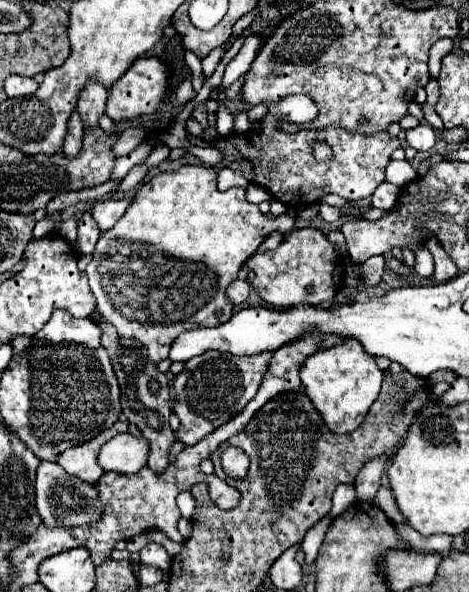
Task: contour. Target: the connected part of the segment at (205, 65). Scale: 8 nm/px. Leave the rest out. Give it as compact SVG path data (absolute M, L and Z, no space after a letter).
M226 42L222 48L212 50L212 52L202 60L202 70L204 70L204 76L206 76L206 78L212 78L216 66L220 64L220 60L222 60L222 56L224 56L224 52L226 52L228 48L230 48L230 42Z

